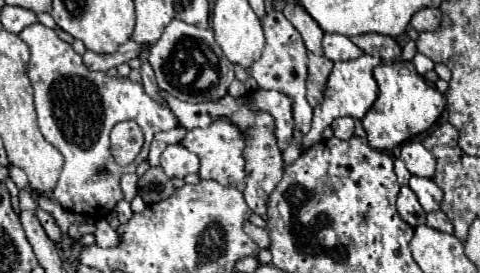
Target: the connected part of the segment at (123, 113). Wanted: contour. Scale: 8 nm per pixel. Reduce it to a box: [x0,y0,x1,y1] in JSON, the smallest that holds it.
[19,23,179,219]

